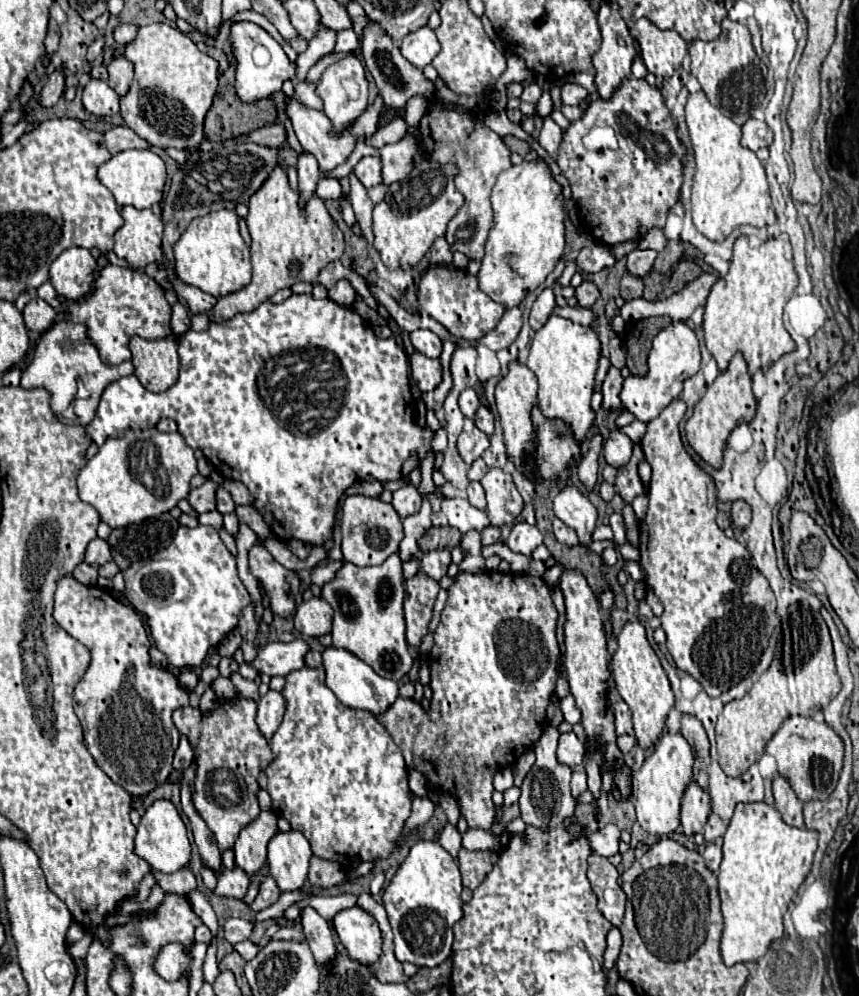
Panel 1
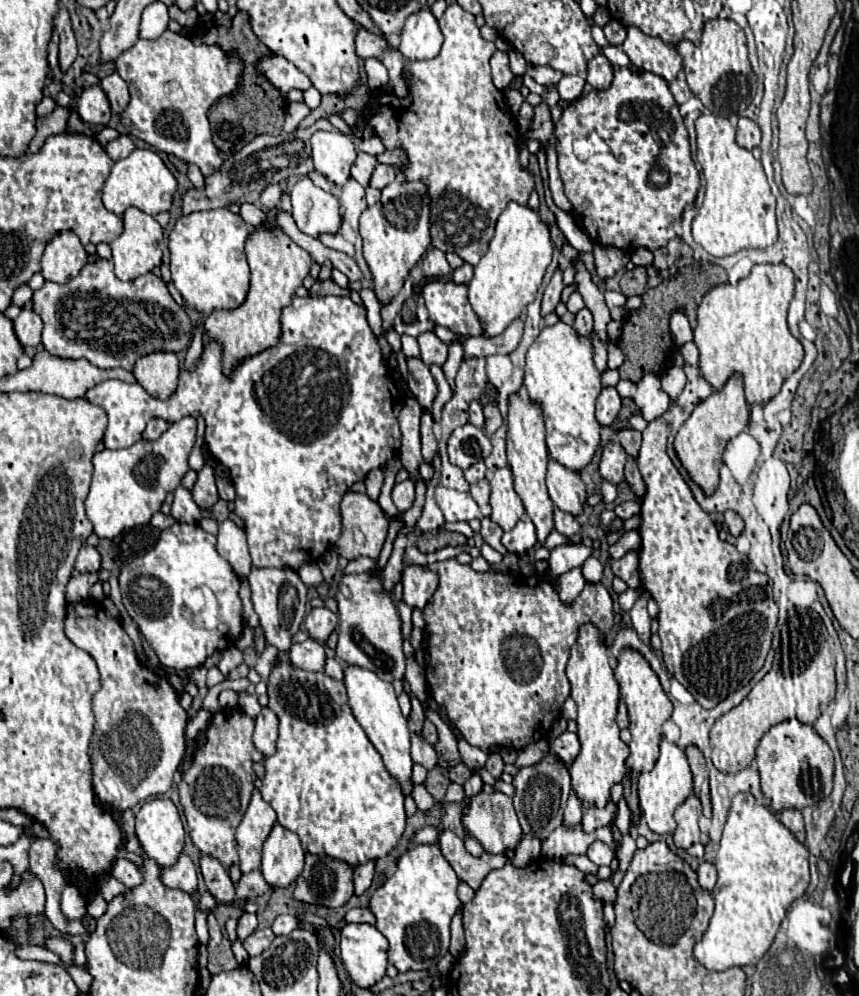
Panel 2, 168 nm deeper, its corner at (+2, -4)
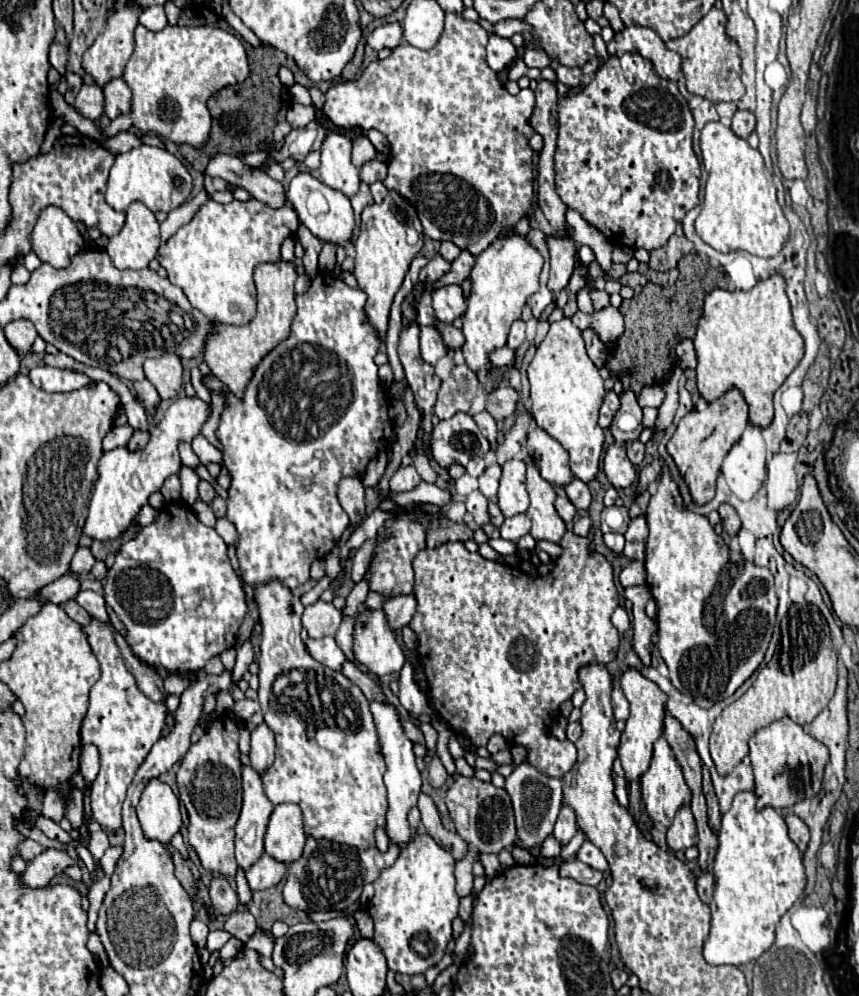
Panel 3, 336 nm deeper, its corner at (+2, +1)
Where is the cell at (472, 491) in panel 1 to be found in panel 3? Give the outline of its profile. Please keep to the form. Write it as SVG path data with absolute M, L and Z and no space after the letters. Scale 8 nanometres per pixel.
M492 464L484 470L484 474L478 478L480 480L480 492L486 496L486 498L496 498L496 492L498 492L498 482L500 482L500 474L502 474L502 468L500 464Z

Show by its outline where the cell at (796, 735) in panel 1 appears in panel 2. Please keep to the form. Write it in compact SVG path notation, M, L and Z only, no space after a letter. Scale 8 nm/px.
M798 719L782 721L768 729L768 733L760 739L760 745L756 749L756 763L760 767L760 781L762 781L762 793L766 799L766 805L772 811L782 809L804 809L808 805L816 805L822 799L826 799L832 791L832 777L834 777L834 755L828 743L814 731L812 725L804 725Z

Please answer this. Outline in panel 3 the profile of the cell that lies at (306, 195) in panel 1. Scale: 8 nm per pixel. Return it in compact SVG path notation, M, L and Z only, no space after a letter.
M300 172L298 176L292 178L288 192L286 192L288 202L294 204L300 222L322 242L334 242L338 246L350 242L352 232L354 232L354 212L350 206L350 198L326 184L322 184L318 178L314 178L310 172Z

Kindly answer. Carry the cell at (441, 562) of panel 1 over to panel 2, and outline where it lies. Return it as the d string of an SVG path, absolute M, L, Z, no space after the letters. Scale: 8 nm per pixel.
M406 565L402 573L402 585L404 601L410 607L424 607L438 587L438 573L424 565Z

